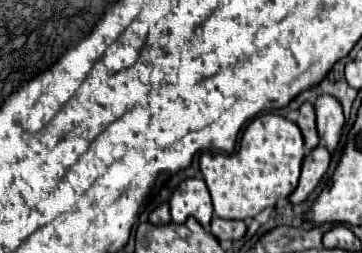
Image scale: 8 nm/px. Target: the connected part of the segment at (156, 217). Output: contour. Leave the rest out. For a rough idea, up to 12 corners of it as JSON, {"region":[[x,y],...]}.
{"region":[[169,204],[159,206],[149,214],[153,224],[169,224]]}

